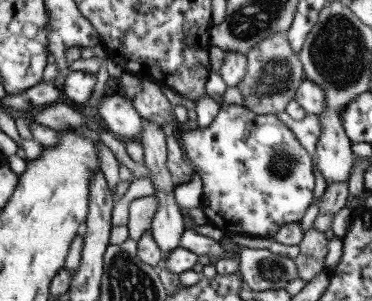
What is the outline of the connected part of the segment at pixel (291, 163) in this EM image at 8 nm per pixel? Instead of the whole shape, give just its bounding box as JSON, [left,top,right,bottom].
[175,103,312,237]

